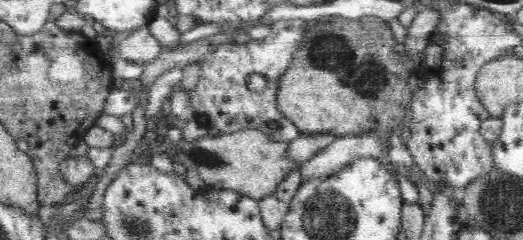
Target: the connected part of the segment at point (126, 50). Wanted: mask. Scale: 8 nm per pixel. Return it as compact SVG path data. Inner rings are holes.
M147 25L130 32L129 36L120 41L117 55L126 61L147 63L158 57L163 47L159 40L151 36Z

